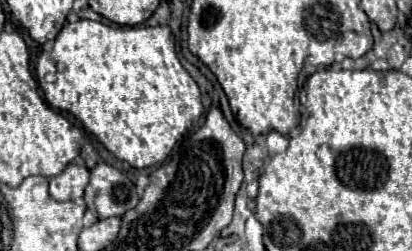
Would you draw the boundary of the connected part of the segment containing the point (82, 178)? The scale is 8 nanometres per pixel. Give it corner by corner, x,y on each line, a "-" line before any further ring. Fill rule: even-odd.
70,163
60,175
50,179
50,195
56,201
74,201
84,195
88,185
88,169

